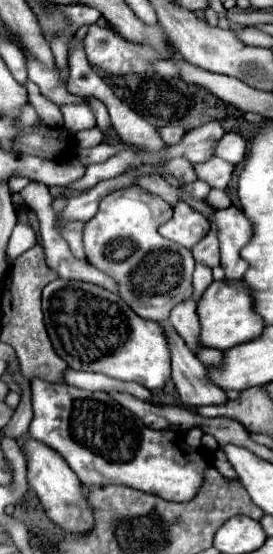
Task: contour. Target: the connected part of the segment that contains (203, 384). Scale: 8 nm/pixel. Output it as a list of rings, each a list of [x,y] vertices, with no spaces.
[[[158,322],[158,324],[164,328],[164,334],[170,344],[172,380],[178,388],[182,404],[186,408],[226,404],[228,398],[224,390],[214,386],[204,376],[204,364],[194,356],[194,352],[186,346],[186,342],[178,336],[178,332],[168,322]]]

